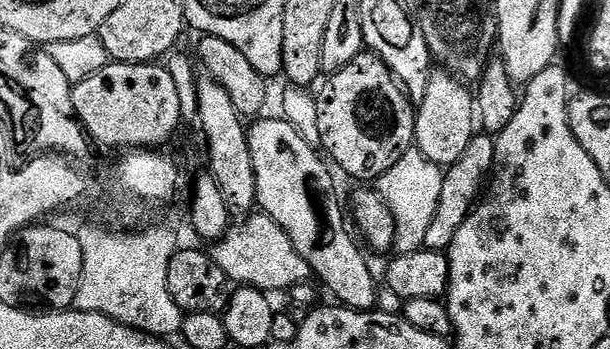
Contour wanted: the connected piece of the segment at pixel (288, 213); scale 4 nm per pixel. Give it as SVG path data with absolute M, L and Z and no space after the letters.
M261 116L248 127L251 164L255 164L257 177L257 206L260 213L266 214L295 244L295 252L307 260L312 277L322 286L325 285L334 294L336 301L348 310L371 310L378 305L377 282L373 279L373 270L367 259L357 247L358 239L349 235L345 227L347 214L341 211L337 198L333 195L333 174L330 163L319 153L318 147L302 136L284 117L265 118Z

